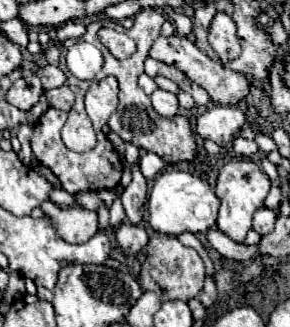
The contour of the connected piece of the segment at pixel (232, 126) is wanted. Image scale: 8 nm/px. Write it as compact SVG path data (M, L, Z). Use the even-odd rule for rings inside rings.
M212 105L196 119L196 133L202 139L210 139L218 145L226 145L238 135L244 123L246 123L246 115L238 107Z

